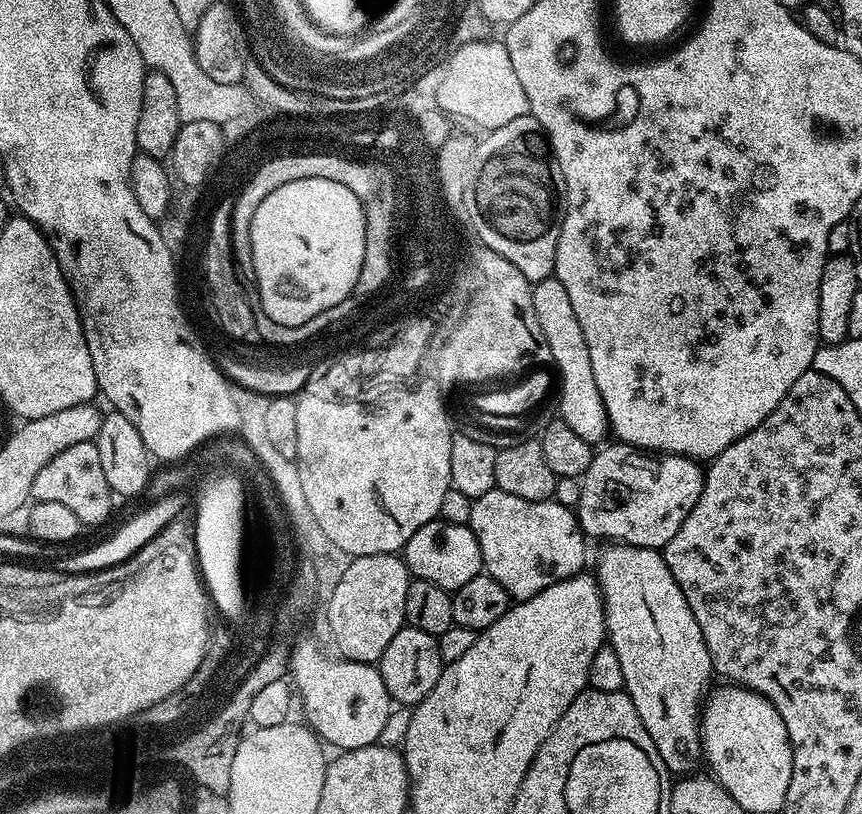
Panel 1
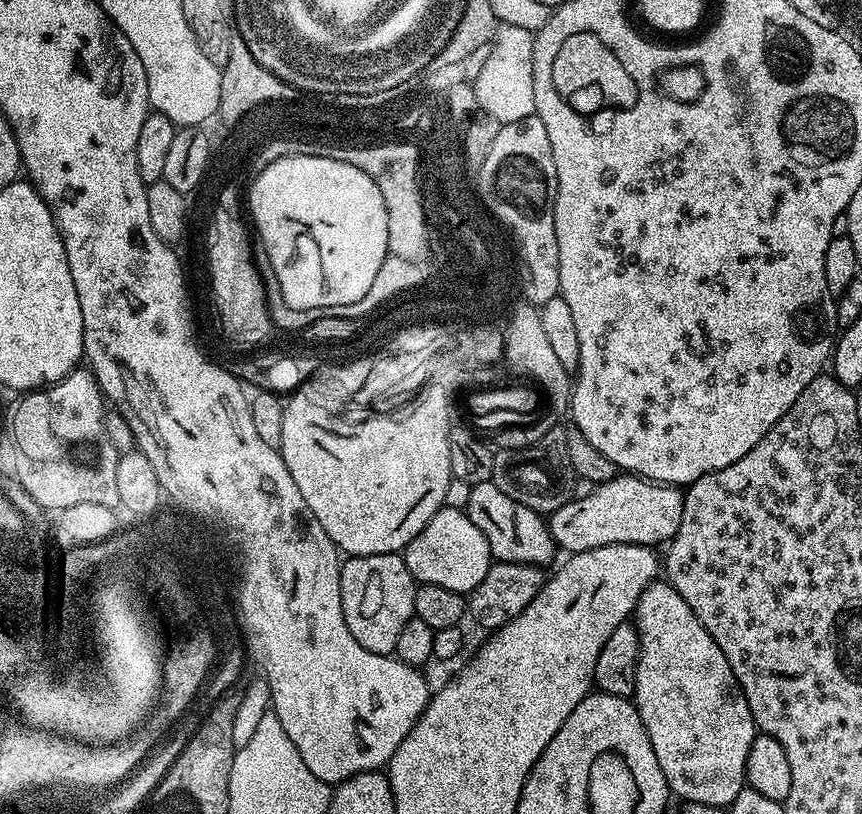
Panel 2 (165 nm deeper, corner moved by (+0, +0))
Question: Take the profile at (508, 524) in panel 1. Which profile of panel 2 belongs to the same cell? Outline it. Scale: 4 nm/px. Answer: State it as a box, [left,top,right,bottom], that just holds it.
[466,480,558,566]

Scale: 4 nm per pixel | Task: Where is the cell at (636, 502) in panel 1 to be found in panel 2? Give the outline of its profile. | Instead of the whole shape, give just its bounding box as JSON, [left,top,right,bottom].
[547,474,684,554]

